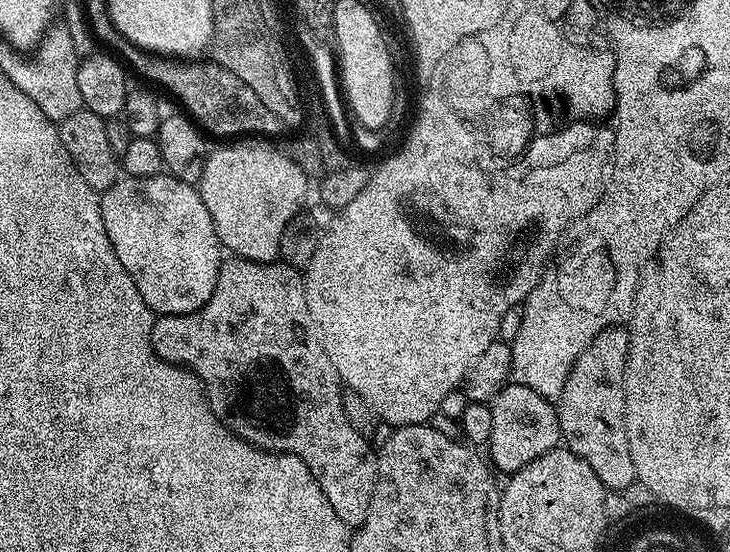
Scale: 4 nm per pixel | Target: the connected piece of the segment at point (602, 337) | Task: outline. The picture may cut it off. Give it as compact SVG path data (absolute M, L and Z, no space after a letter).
M613 326L599 332L578 354L566 386L555 401L556 417L560 423L563 447L568 448L598 478L605 489L627 490L636 479L634 461L630 459L630 442L626 442L626 422L624 421L624 371L628 357L628 328Z

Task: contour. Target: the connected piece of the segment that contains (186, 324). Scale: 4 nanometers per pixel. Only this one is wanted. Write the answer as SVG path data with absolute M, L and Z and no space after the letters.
M228 258L221 263L218 270L218 282L214 286L214 294L210 294L210 302L202 306L200 311L182 314L181 316L161 316L157 315L152 322L152 345L154 350L163 360L171 364L178 364L181 368L187 368L204 385L204 395L208 398L208 405L213 414L225 424L236 436L241 436L247 444L253 444L256 448L266 448L270 452L285 452L291 456L302 458L314 474L318 486L322 486L322 494L326 494L326 502L334 506L334 514L346 522L349 530L355 530L366 522L366 514L370 514L370 498L374 494L376 485L376 457L378 455L375 447L371 448L369 437L358 434L354 426L350 426L350 421L346 419L344 409L345 389L340 383L338 374L326 354L324 345L320 342L320 337L316 330L316 325L310 318L310 306L306 306L306 290L304 289L304 277L301 269L292 268L283 262L254 262L253 260L241 260L239 258Z

